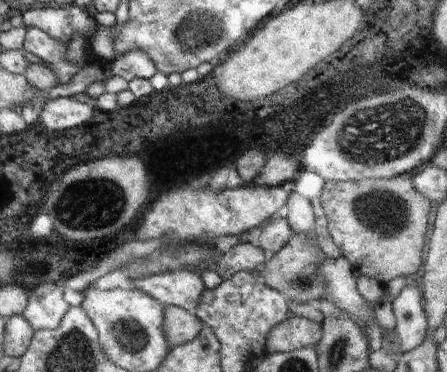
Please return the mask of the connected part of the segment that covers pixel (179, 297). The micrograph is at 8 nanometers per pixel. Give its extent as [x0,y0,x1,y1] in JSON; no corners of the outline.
[133,268,205,311]

